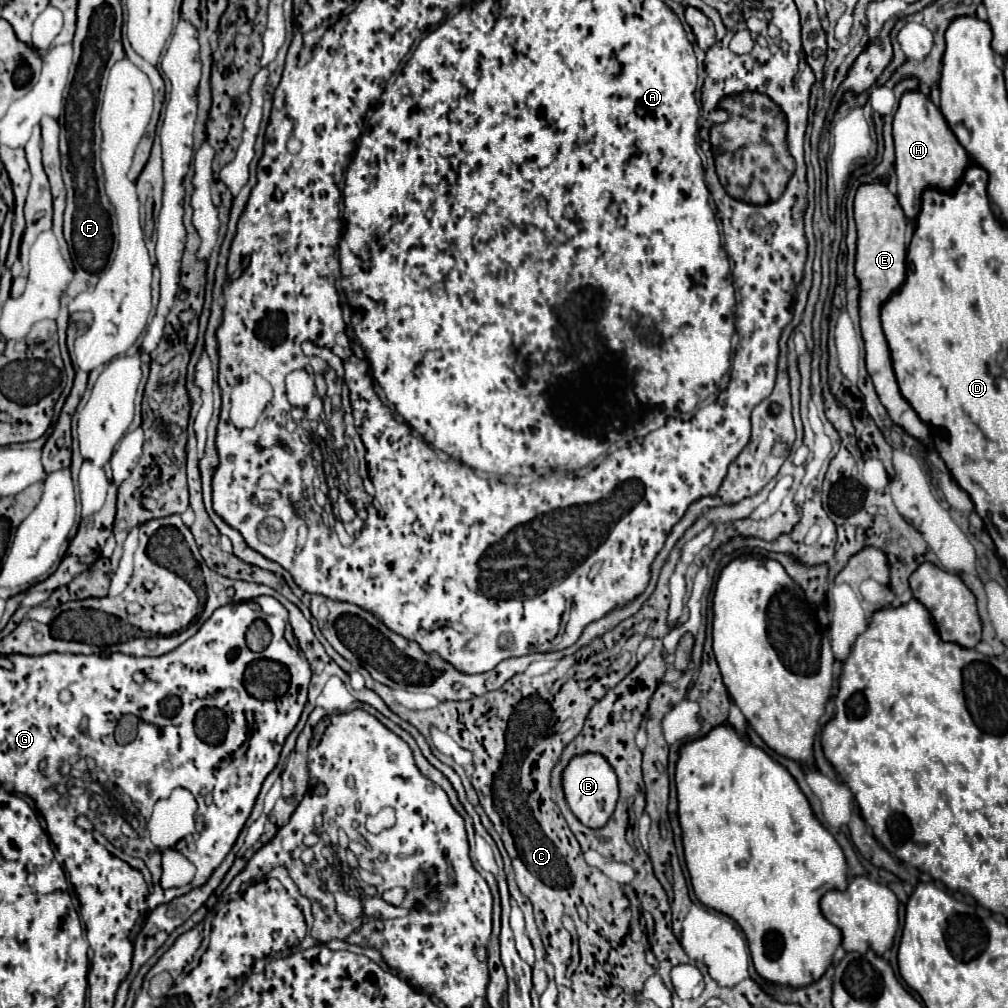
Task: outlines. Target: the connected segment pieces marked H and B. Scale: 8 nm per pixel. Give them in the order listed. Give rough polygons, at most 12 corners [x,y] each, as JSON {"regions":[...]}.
{"regions":[[[923,91],[893,117],[897,197],[909,221],[921,189],[953,189],[965,147]],[[599,753],[563,771],[565,799],[591,829],[609,821],[617,775]]]}

